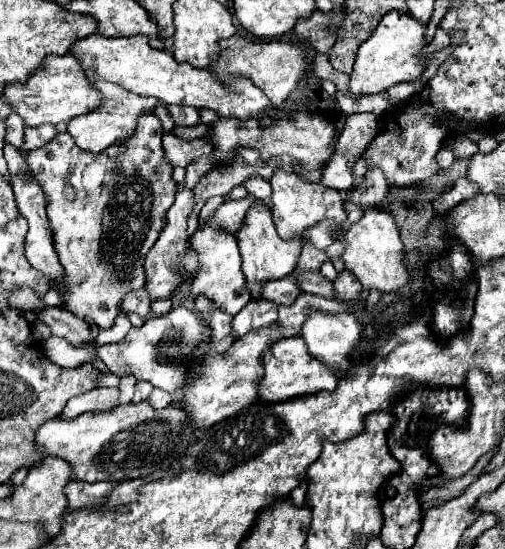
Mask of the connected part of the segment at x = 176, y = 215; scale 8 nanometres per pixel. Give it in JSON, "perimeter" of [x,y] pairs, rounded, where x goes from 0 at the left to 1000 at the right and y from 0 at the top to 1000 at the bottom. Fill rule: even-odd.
{"perimeter":[[[354,342],[343,375],[331,383],[331,408],[327,408],[315,437],[303,444],[295,466],[287,470],[287,503],[291,503],[287,525],[295,528],[295,539],[303,539],[303,546],[339,543],[343,532],[358,517],[378,514],[378,506],[386,506],[386,499],[394,495],[390,459],[378,448],[374,430],[370,430],[370,393],[378,390],[382,375],[386,375],[386,353],[382,353],[382,346]]]}

